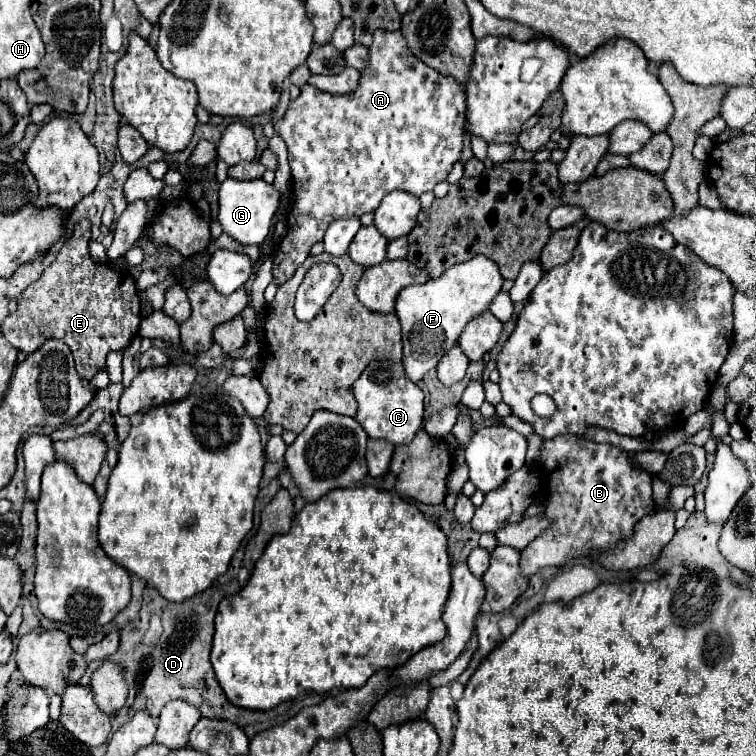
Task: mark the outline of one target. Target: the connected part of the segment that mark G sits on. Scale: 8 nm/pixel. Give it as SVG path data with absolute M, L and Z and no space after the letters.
M226 178L220 184L220 194L218 194L218 222L222 230L242 246L262 244L270 232L272 218L278 210L278 200L280 196L274 190L274 186L266 184L262 178L258 180Z

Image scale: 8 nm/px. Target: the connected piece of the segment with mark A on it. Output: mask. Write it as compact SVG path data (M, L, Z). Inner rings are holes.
M376 30L368 50L368 62L360 72L360 82L354 92L344 96L328 94L304 84L300 96L288 104L284 118L274 124L276 134L288 148L294 192L294 204L288 214L288 232L274 254L272 274L280 284L292 278L296 268L308 258L310 246L324 238L324 232L332 220L360 218L366 212L374 212L382 198L392 190L402 190L414 194L416 198L424 192L432 192L436 184L446 180L452 164L460 160L466 122L462 86L454 78L436 74L436 70L424 66L424 62L408 50L400 30Z

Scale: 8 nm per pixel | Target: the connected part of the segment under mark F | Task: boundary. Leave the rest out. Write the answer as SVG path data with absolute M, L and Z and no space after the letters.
M472 256L466 262L454 264L440 278L430 278L426 284L408 286L398 294L396 316L402 324L404 342L404 370L412 382L420 382L422 376L434 368L444 352L448 352L468 326L468 322L484 314L492 300L502 290L504 278L494 260L486 256Z

